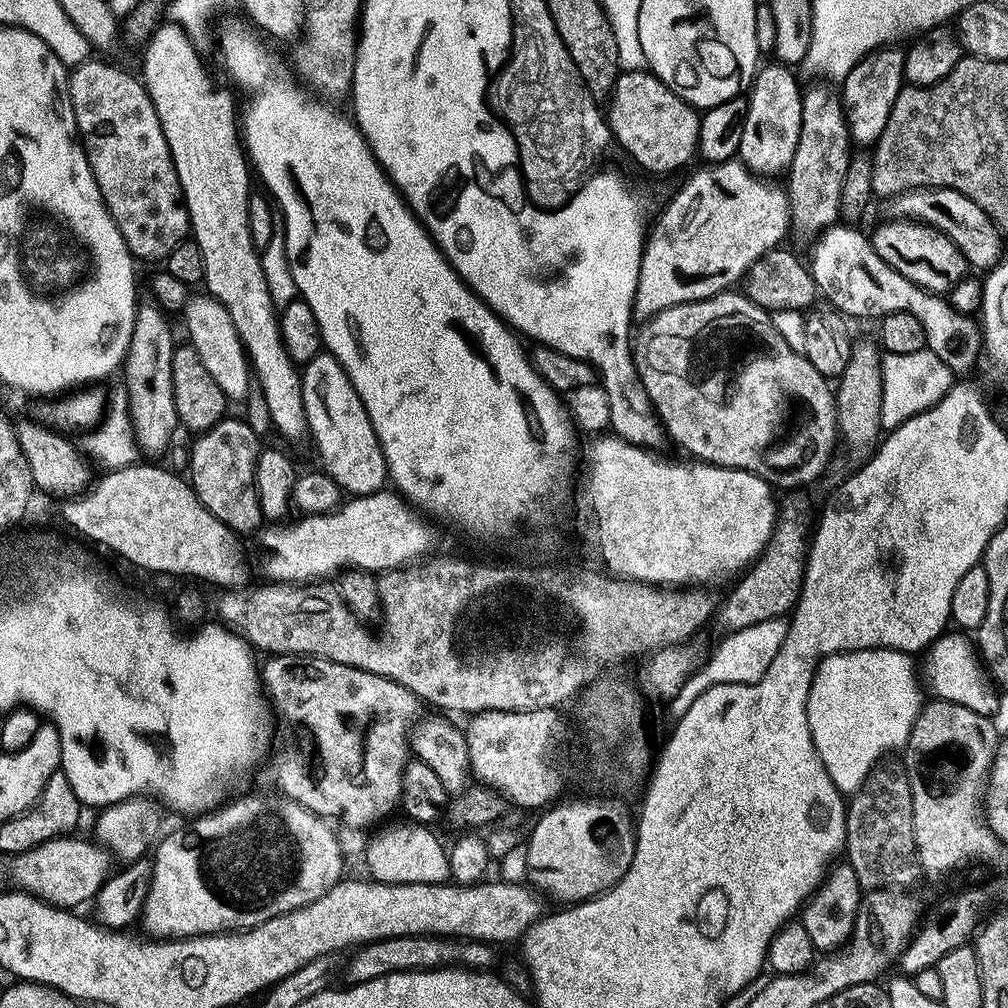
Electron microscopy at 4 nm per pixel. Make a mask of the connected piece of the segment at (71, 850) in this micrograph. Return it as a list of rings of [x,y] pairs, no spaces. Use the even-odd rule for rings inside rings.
[[[69,834],[47,840],[30,850],[12,854],[8,860],[8,880],[13,889],[29,892],[45,904],[65,910],[79,909],[79,904],[91,901],[98,895],[104,881],[113,871],[114,860],[107,848],[99,842],[75,840]]]

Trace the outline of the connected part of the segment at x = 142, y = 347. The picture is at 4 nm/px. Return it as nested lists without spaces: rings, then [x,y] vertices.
[[[141,299],[136,309],[136,321],[134,322],[134,334],[130,338],[128,355],[124,357],[122,373],[124,372],[123,387],[128,391],[128,412],[131,416],[132,435],[135,437],[136,446],[141,453],[164,452],[172,435],[178,429],[178,417],[176,414],[176,395],[174,394],[174,382],[172,381],[172,324],[168,321],[169,313],[164,311],[156,300]]]

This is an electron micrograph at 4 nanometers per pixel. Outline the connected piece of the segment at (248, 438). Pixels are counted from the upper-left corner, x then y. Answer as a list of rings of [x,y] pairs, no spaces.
[[[225,418],[205,428],[195,437],[192,453],[188,456],[186,479],[192,485],[194,494],[233,533],[255,533],[261,527],[260,503],[256,493],[256,463],[262,441],[244,420]]]

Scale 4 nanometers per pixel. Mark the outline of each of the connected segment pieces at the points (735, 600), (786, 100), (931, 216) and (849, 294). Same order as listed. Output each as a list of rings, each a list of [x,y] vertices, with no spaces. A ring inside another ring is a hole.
[[[802,490],[789,491],[781,501],[777,511],[777,522],[767,546],[746,571],[746,575],[727,596],[721,608],[719,605],[716,619],[725,633],[745,629],[759,621],[779,619],[791,613],[800,599],[800,590],[804,581],[804,566],[807,561],[807,549],[814,528],[814,512]]]
[[[770,62],[765,68],[763,65],[757,71],[746,96],[748,109],[742,126],[742,142],[738,156],[745,167],[768,178],[776,178],[774,176],[779,172],[780,175],[787,173],[788,167],[792,165],[794,150],[798,150],[798,134],[802,130],[802,102],[804,98],[802,84],[796,81],[796,76],[792,72],[795,71],[787,64]]]
[[[919,188],[913,192],[904,192],[900,196],[893,196],[887,201],[888,208],[893,217],[911,218],[920,221],[922,224],[929,224],[932,228],[937,228],[958,250],[967,258],[969,265],[973,269],[984,268],[991,270],[1000,263],[1001,256],[1005,255],[1006,248],[1000,239],[1002,233],[992,220],[978,206],[978,202],[970,202],[966,194],[958,194],[958,190],[949,188]]]
[[[831,226],[824,229],[816,237],[812,248],[812,260],[810,259],[810,271],[819,295],[829,300],[831,307],[845,317],[851,316],[873,316],[879,318],[886,314],[895,312],[909,312],[922,322],[922,330],[926,330],[927,351],[933,352],[942,362],[949,366],[955,365],[957,369],[964,368],[967,364],[972,364],[982,352],[982,329],[975,319],[967,312],[959,312],[952,307],[943,295],[928,292],[925,288],[919,288],[910,278],[898,274],[894,266],[882,262],[874,250],[871,239],[867,235],[863,236],[856,226]]]

